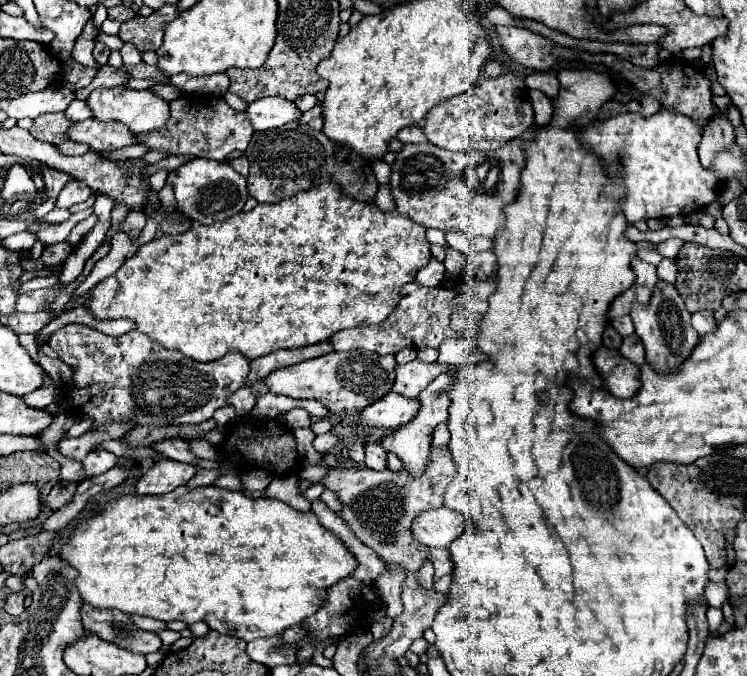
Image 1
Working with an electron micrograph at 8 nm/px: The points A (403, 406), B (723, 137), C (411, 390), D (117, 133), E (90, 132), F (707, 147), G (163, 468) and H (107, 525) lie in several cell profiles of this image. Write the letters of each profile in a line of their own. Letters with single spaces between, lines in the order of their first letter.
A
B F
C
D E
G
H

